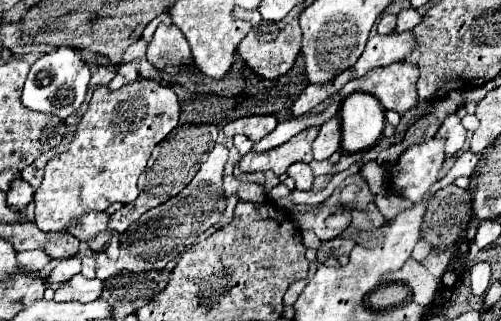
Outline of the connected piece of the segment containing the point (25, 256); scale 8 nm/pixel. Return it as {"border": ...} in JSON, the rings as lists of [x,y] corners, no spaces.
{"border":[[[29,250],[29,252],[19,252],[17,260],[25,270],[43,270],[51,262],[51,256],[45,254],[43,250]]]}

